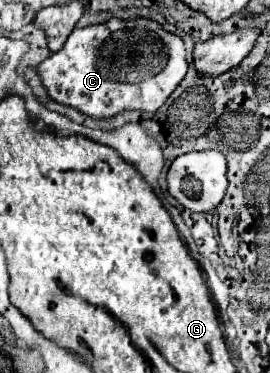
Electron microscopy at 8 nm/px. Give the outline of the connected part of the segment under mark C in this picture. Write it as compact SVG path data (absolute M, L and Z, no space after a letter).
M111 16L101 24L75 28L59 52L39 64L39 76L49 96L91 118L109 118L123 110L155 112L187 74L183 40L151 18L121 20Z

